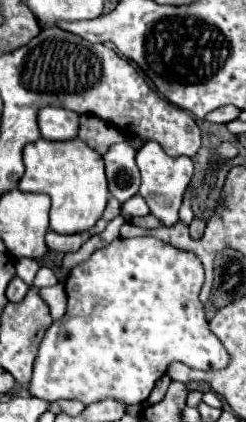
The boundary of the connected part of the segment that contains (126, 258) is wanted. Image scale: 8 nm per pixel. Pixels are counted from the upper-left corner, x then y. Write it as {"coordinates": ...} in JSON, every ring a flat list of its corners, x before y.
{"coordinates":[[152,237,116,239,108,247,94,251,90,259,70,271,64,283,68,309,56,325,50,325,40,343,28,387,30,395,44,401,78,399,86,405,100,401,100,397,116,397,126,405,134,405,148,399,156,381,172,361,182,361,188,367,204,371,224,369,228,365,228,353,224,353,218,337,212,337,204,307,198,301,202,283,204,269,194,253,180,251]]}

